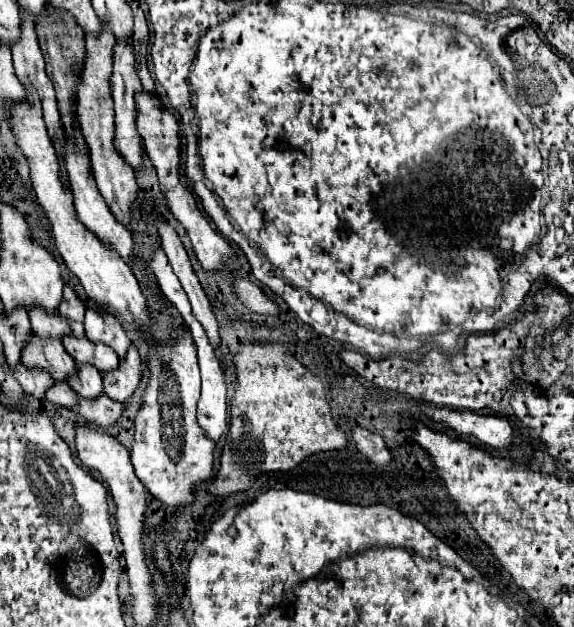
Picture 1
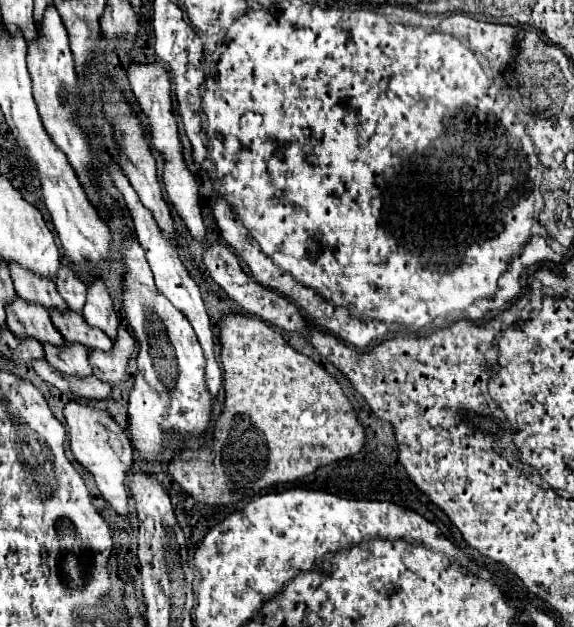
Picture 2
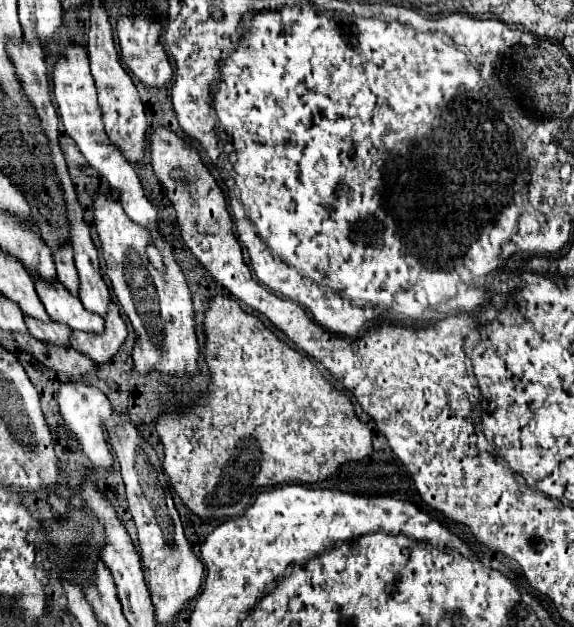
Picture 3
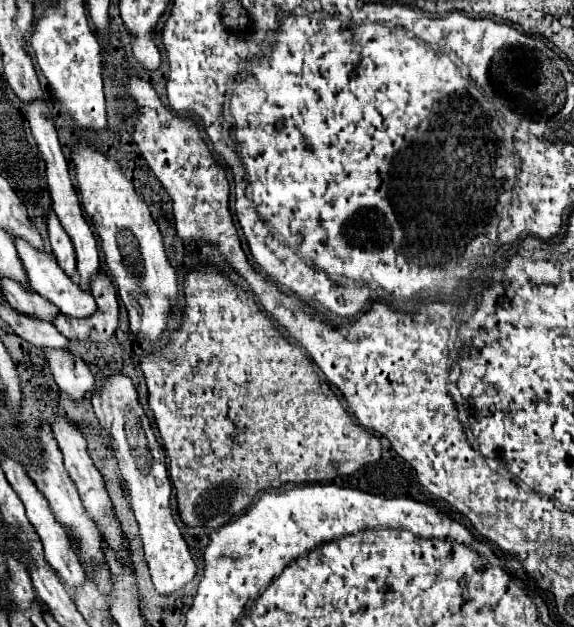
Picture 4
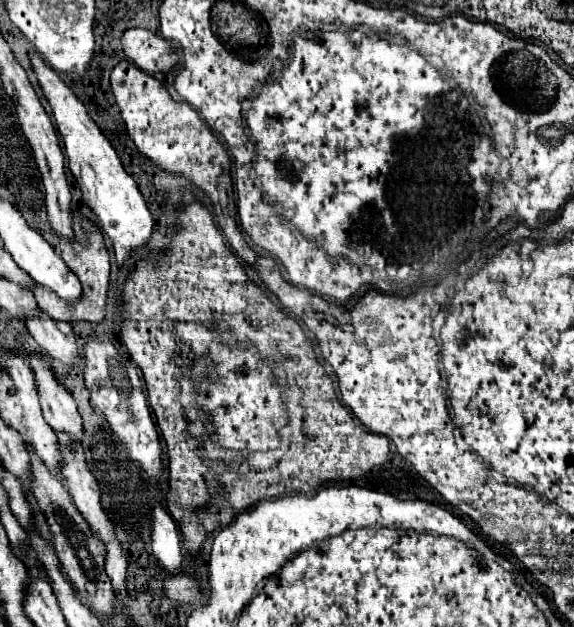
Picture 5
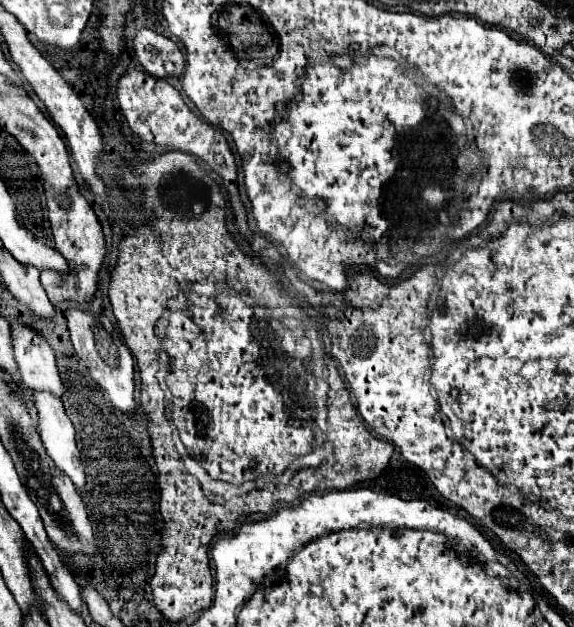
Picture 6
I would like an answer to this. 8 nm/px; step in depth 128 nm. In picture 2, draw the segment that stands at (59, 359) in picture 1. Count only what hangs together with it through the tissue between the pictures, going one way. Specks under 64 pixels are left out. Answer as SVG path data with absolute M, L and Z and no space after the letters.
M16 296L6 308L6 324L18 336L34 336L38 342L52 342L64 346L64 338L50 322L50 316L44 306L22 300Z

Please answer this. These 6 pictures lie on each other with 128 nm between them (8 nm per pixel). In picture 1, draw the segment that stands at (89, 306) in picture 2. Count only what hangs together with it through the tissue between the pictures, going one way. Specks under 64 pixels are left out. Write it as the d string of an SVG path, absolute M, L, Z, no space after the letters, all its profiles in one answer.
M88 308L84 328L86 328L86 336L90 340L98 340L98 342L108 344L120 358L124 356L124 352L128 352L130 340L126 336L126 332L122 330L120 322L112 314L106 316L100 310Z

